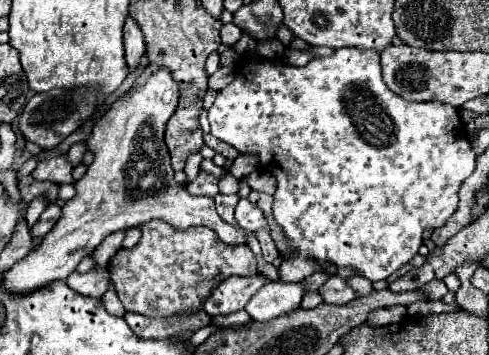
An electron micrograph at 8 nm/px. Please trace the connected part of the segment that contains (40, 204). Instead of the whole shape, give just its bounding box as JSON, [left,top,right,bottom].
[25,196,50,229]

